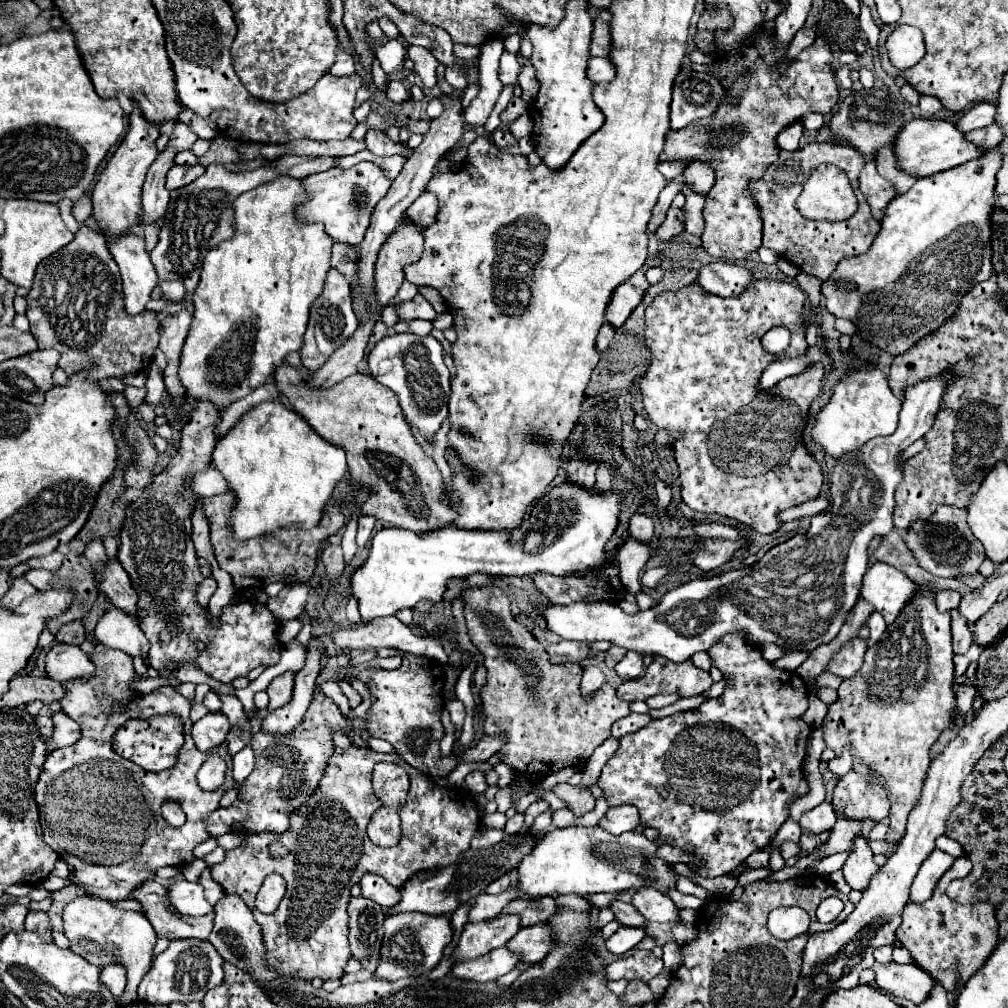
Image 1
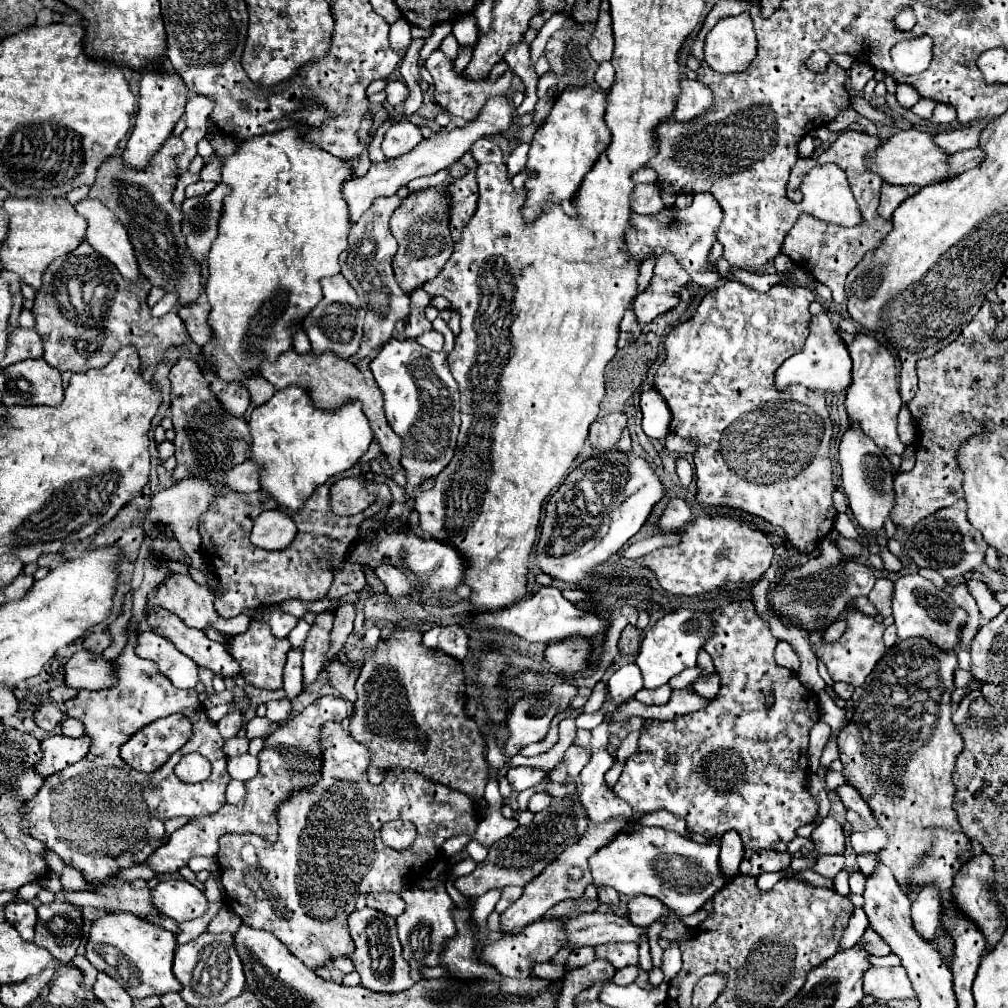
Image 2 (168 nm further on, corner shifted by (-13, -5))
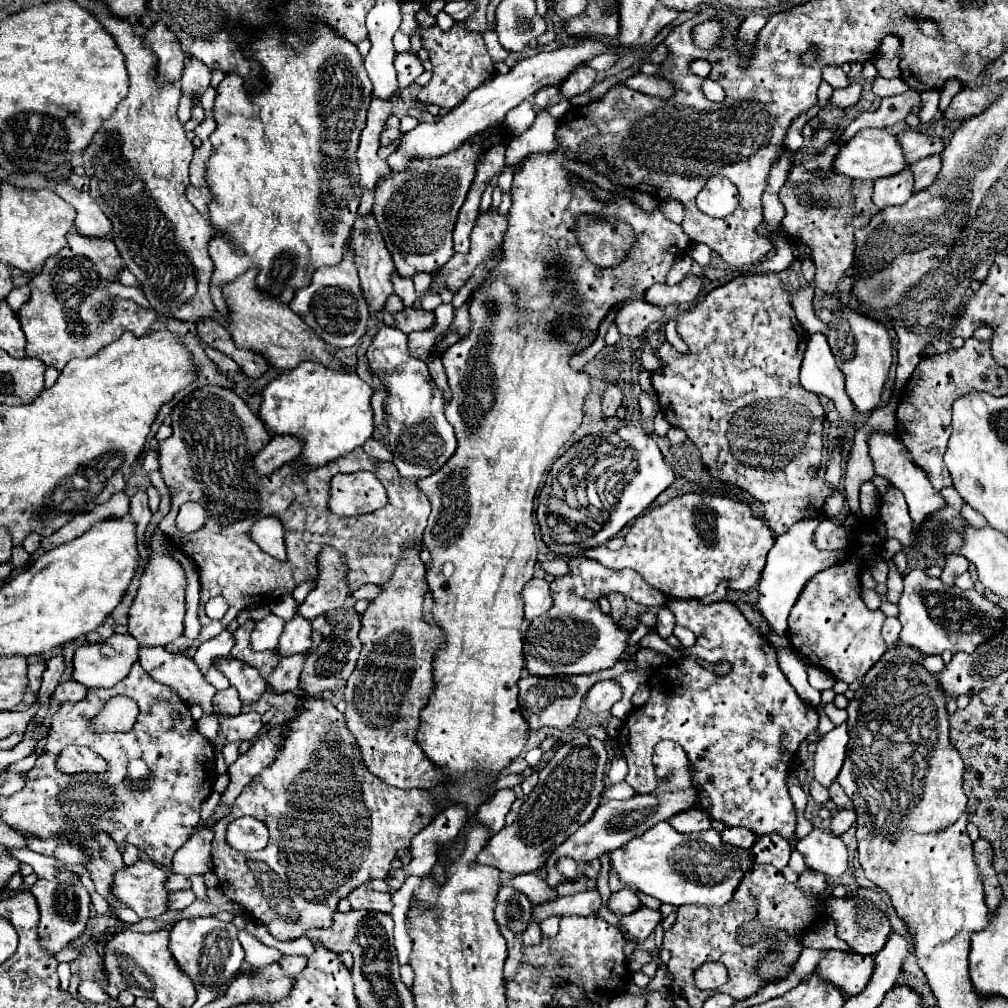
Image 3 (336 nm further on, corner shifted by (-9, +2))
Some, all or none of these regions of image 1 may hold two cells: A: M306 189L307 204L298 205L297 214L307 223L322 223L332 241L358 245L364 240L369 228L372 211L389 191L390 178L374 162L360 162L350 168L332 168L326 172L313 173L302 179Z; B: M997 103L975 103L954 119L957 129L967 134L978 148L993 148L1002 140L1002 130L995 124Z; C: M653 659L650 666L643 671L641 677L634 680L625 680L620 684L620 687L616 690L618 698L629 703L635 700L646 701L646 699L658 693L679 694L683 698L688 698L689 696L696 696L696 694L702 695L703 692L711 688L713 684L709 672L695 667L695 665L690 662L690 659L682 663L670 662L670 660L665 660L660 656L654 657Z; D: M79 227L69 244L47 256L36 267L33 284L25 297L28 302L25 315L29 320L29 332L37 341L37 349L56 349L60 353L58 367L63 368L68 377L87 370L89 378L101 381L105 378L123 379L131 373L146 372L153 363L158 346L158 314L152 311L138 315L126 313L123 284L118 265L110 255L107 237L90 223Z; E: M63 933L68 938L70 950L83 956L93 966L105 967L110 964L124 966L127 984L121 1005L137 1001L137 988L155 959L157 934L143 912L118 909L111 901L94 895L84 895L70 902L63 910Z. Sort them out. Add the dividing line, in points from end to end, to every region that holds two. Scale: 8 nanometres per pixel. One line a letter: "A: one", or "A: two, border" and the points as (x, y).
A: one
B: two, border (994, 124), (991, 123), (984, 127), (976, 128), (967, 135)
C: one
D: one
E: one

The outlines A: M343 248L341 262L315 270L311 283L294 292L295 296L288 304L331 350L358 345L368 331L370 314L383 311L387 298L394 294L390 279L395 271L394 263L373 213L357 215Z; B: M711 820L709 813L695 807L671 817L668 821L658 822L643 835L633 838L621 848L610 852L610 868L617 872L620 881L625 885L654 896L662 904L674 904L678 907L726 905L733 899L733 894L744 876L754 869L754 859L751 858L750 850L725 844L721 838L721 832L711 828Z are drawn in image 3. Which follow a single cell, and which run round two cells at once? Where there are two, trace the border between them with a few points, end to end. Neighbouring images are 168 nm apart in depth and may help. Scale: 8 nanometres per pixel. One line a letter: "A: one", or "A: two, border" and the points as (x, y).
A: two, border (350, 236), (353, 261), (357, 269), (361, 291), (371, 313)
B: two, border (667, 821), (682, 833), (710, 828)

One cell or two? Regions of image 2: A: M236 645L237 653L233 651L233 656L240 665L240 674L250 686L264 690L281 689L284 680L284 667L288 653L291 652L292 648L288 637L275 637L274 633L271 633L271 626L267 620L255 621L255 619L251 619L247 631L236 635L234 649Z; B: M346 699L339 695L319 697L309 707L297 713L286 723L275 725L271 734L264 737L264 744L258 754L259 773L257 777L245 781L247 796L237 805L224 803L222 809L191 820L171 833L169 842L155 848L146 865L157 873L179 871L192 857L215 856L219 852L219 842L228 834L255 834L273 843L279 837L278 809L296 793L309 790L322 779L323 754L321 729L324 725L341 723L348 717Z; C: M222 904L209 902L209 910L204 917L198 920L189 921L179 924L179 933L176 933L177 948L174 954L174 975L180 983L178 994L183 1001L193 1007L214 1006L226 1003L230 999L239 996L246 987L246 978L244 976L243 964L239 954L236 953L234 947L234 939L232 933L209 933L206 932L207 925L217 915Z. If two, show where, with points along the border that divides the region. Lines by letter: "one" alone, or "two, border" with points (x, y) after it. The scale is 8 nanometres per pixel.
A: one
B: one
C: two, border (205, 932), (187, 942), (178, 944)

